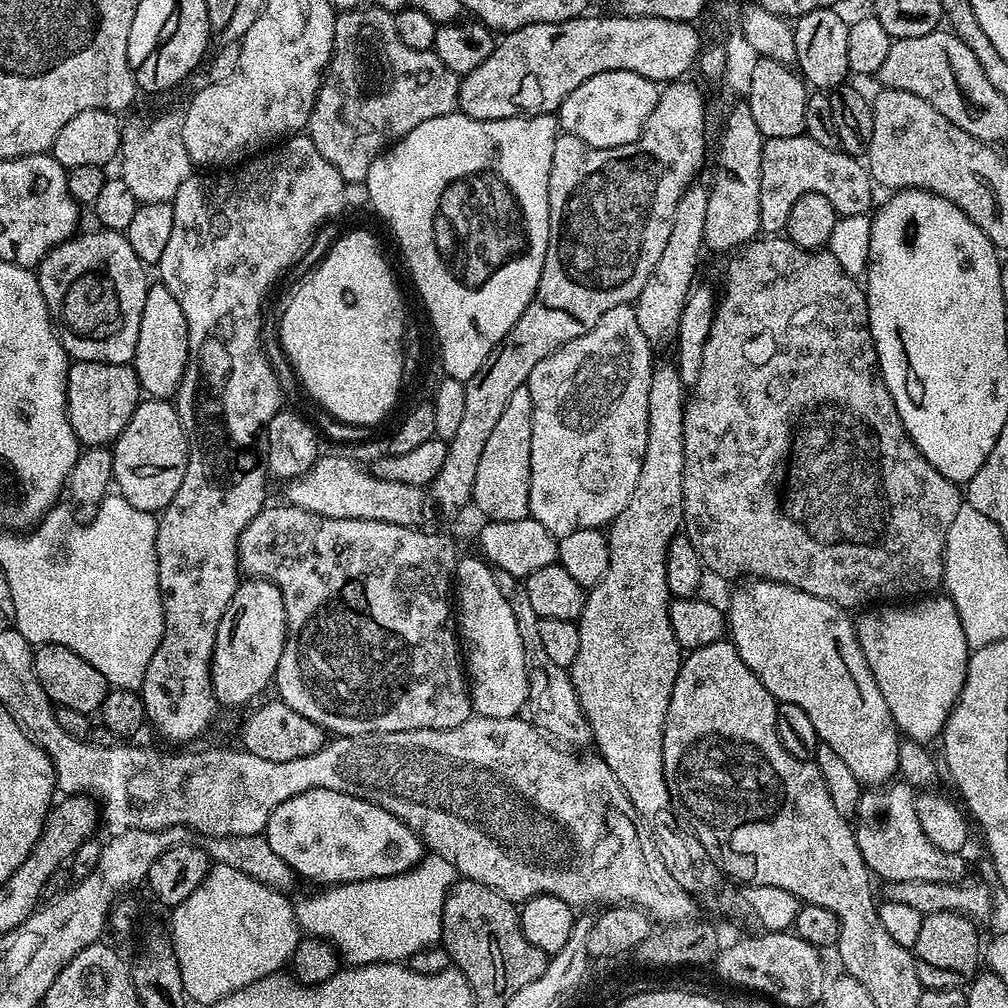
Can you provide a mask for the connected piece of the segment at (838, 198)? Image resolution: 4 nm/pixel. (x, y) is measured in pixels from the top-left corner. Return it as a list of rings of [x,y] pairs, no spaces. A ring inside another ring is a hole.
[[[807,134],[794,138],[767,138],[762,146],[762,174],[758,182],[760,232],[783,233],[790,218],[790,206],[794,206],[802,194],[811,192],[830,198],[840,216],[865,214],[873,207],[872,188],[874,181],[868,175],[867,167],[840,148],[822,146]]]

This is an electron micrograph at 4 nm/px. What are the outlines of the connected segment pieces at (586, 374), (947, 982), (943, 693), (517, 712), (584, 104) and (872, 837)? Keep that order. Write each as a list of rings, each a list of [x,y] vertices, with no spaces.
[[[619,304],[598,318],[594,330],[586,330],[586,334],[566,342],[530,370],[526,385],[532,403],[528,511],[531,519],[542,522],[552,536],[559,538],[587,528],[603,529],[626,510],[626,502],[630,502],[630,494],[638,486],[638,473],[646,454],[652,352],[653,345],[642,334],[642,326],[638,326],[635,307]]]
[[[939,912],[924,917],[922,931],[918,934],[914,949],[914,955],[919,961],[916,969],[921,989],[963,989],[971,984],[973,976],[982,964],[982,940],[980,944],[976,928],[977,925],[973,921],[957,912]]]
[[[936,594],[931,598],[904,602],[899,606],[876,606],[864,614],[861,620],[855,621],[856,637],[862,646],[862,654],[866,654],[866,662],[874,674],[874,682],[878,682],[882,698],[886,698],[892,721],[909,740],[929,742],[935,736],[937,739],[943,733],[944,723],[948,721],[948,715],[952,713],[956,701],[960,699],[970,655],[954,602],[947,595]]]
[[[461,555],[456,561],[454,573],[454,620],[458,625],[458,640],[462,645],[462,663],[470,685],[472,710],[475,715],[486,718],[520,716],[524,712],[524,703],[528,697],[528,683],[522,638],[518,635],[518,622],[514,622],[514,610],[510,610],[510,602],[502,598],[502,590],[498,590],[494,582],[493,569],[479,555],[476,556]]]
[[[614,70],[606,74],[594,74],[594,78],[586,78],[578,90],[570,90],[570,94],[558,109],[558,124],[567,135],[578,138],[589,148],[617,148],[634,142],[642,134],[654,106],[658,102],[661,89],[656,81],[642,78],[642,74],[630,74],[626,70]]]
[[[889,782],[883,786],[872,786],[861,791],[860,801],[856,807],[854,817],[854,831],[858,850],[866,862],[869,873],[873,877],[884,882],[942,882],[943,884],[955,884],[957,880],[965,879],[964,856],[955,852],[938,850],[926,834],[922,834],[922,826],[918,822],[918,810],[916,809],[917,793],[912,785],[903,782]]]

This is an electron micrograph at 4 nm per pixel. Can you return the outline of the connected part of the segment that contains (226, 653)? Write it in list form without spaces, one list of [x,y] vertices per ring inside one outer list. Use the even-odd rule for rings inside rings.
[[[255,578],[241,579],[239,586],[230,598],[230,606],[226,606],[226,614],[218,622],[218,634],[214,638],[212,651],[212,689],[217,701],[221,705],[229,704],[236,708],[239,704],[251,705],[255,696],[269,691],[270,685],[275,681],[278,662],[282,658],[284,643],[288,637],[288,619],[286,606],[282,602],[280,588],[268,580]]]

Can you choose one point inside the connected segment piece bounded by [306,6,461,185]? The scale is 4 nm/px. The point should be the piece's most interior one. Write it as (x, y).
(375, 89)

